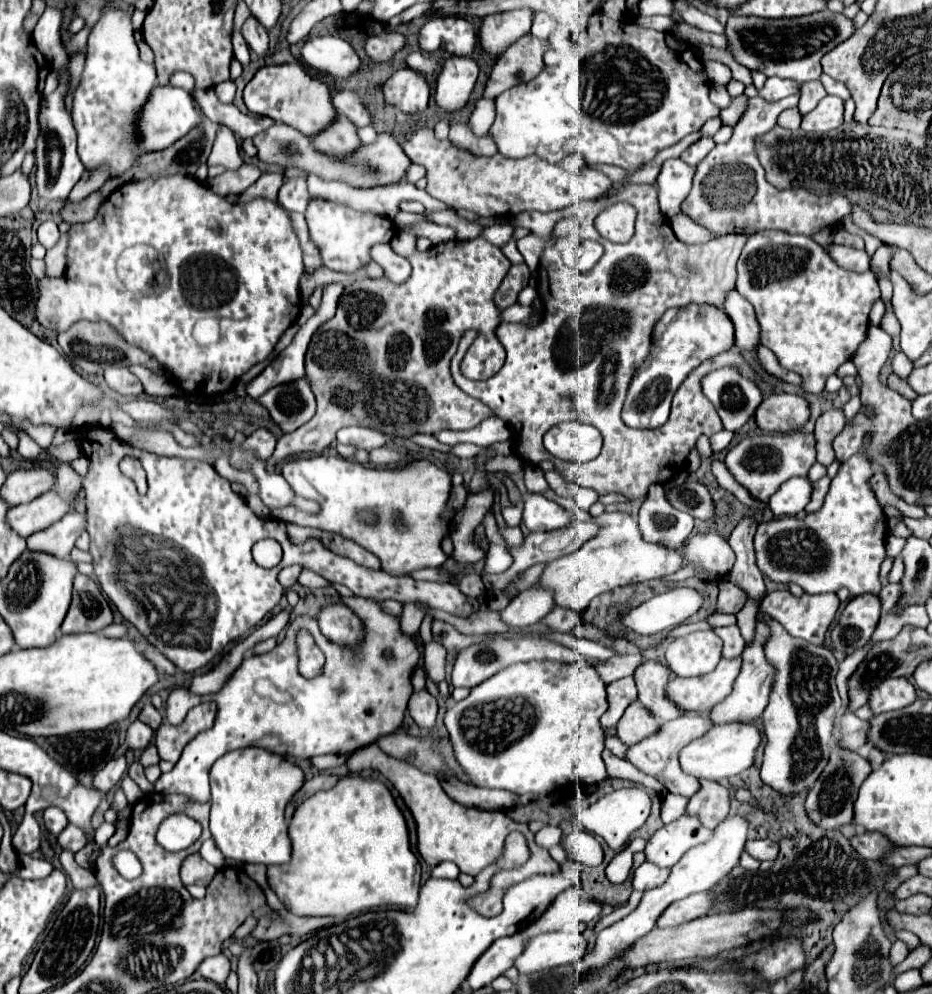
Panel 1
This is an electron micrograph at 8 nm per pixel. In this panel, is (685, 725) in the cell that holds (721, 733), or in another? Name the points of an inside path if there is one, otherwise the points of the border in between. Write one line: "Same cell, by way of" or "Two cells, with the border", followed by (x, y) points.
Two cells, with the border (699, 779), (683, 773), (683, 770), (680, 768), (679, 755), (690, 742), (704, 736), (715, 725)

